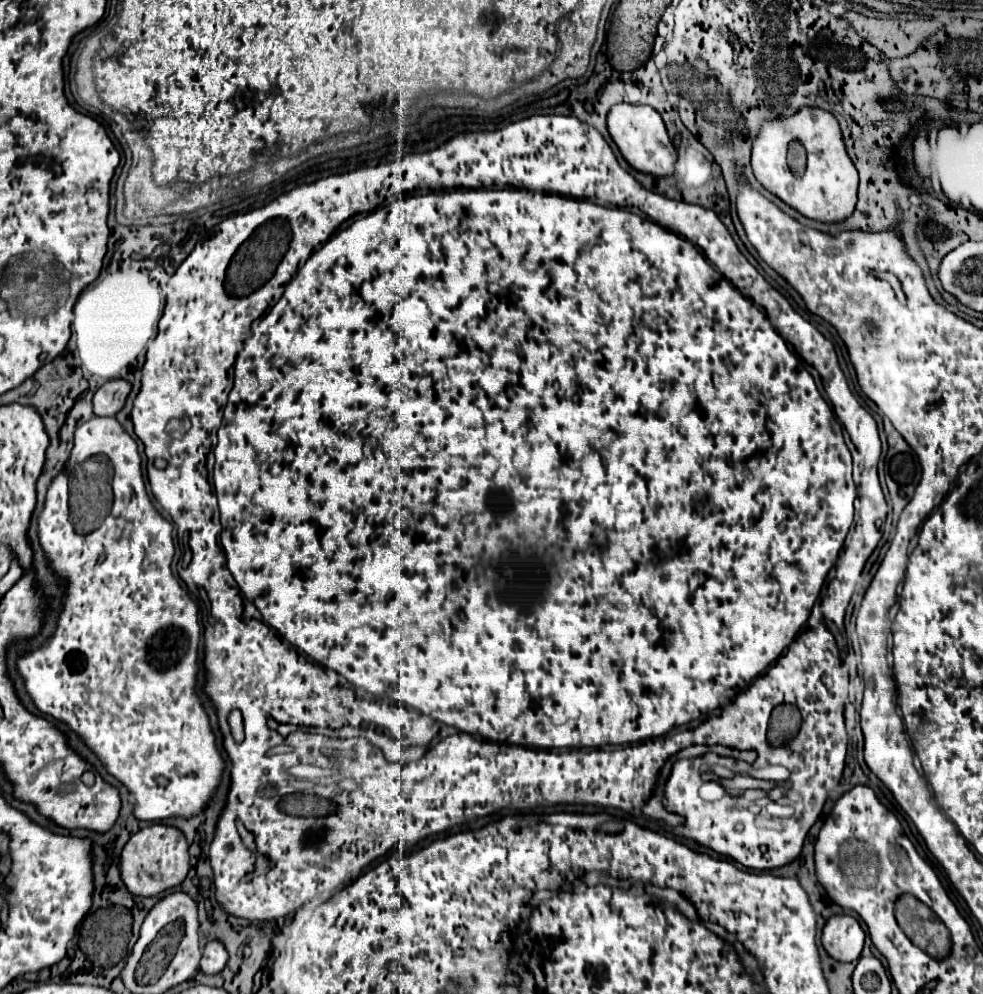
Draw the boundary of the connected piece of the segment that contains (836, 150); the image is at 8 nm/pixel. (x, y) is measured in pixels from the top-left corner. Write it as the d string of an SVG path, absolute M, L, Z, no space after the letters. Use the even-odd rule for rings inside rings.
M802 108L790 118L770 120L762 124L762 130L752 146L752 170L756 180L802 216L818 222L842 222L854 212L858 172L846 154L840 126L836 118L820 108ZM790 142L800 142L808 154L808 168L804 176L792 176L786 164L786 152Z

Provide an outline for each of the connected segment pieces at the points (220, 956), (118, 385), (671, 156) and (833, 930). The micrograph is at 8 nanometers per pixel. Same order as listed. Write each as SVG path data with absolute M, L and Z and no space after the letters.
M214 940L214 942L206 944L206 948L204 948L204 954L200 960L200 972L202 974L218 974L224 970L226 962L228 962L226 948L218 940Z
M110 380L94 394L94 414L96 416L114 416L122 410L126 396L130 394L130 382L126 380Z
M616 104L608 114L608 130L620 154L634 170L652 174L656 178L674 174L674 160L678 160L676 148L666 132L666 126L660 114L654 108L642 106L642 104L638 106L636 104Z
M832 916L822 928L822 946L838 962L854 962L864 946L864 930L852 916Z

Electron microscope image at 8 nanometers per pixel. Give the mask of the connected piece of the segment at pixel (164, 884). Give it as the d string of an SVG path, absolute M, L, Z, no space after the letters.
M150 824L142 828L138 834L134 834L122 854L120 854L120 876L126 886L126 890L132 896L156 896L164 890L170 890L184 882L188 876L188 842L184 834L172 826L164 824Z

